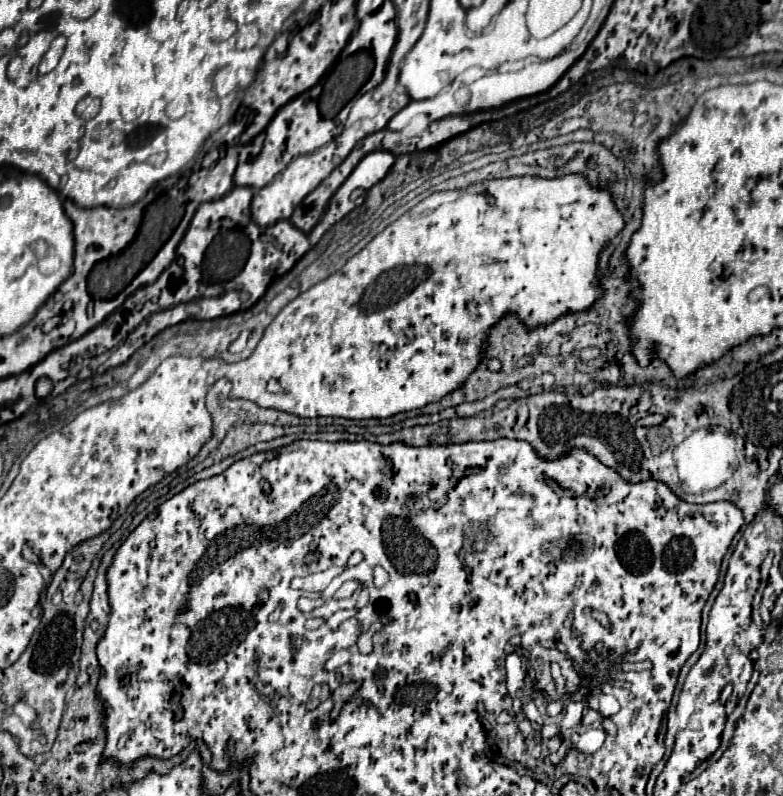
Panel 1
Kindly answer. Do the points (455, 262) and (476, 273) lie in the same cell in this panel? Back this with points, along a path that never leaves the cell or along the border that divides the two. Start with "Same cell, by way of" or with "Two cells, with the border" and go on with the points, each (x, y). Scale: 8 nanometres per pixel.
Same cell, by way of (467, 267)

